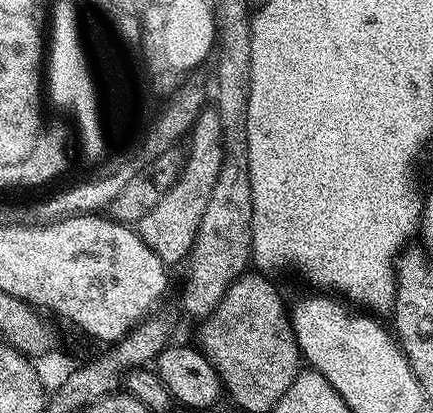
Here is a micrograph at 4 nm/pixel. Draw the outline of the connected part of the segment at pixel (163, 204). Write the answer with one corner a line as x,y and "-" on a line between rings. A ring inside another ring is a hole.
209,107
199,114
193,128
188,130
189,154
183,157
181,173
176,183
143,215
139,223
139,235
159,255
159,259
166,267
180,266
189,255
189,248
195,243
199,223
203,219
203,211
207,211
207,199
215,188
219,178
220,165
224,161
225,149
222,145
222,132
219,115

